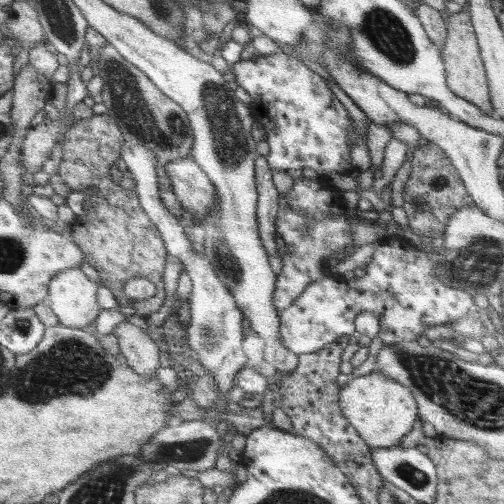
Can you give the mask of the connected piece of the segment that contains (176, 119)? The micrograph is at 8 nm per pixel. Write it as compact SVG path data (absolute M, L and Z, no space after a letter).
M110 43L99 48L98 58L92 60L92 64L95 73L104 82L101 96L106 105L106 113L118 120L128 143L153 149L157 158L165 164L192 156L195 142L193 131L190 128L188 113L177 101L166 96L145 72L126 60Z

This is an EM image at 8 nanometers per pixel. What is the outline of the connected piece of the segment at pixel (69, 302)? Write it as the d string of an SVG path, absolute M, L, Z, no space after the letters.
M68 268L49 284L49 306L64 326L87 328L101 314L97 303L97 284L79 268Z

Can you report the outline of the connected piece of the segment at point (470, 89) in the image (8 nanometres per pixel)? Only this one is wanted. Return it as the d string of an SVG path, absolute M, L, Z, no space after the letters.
M466 10L450 13L444 17L446 25L446 42L442 47L441 57L445 61L448 87L458 96L465 97L467 101L478 105L485 113L492 114L494 105L489 92L488 76L485 72L484 60L480 60L477 36L474 36L470 24L470 11Z

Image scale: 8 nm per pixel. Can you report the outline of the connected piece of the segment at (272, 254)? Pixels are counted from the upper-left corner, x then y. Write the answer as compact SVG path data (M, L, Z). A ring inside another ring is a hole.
M267 155L258 157L257 161L257 221L260 225L261 240L264 242L266 252L273 271L277 274L282 270L282 256L276 251L276 219L279 209L278 201L281 195L276 190L272 177L275 172L269 168Z

